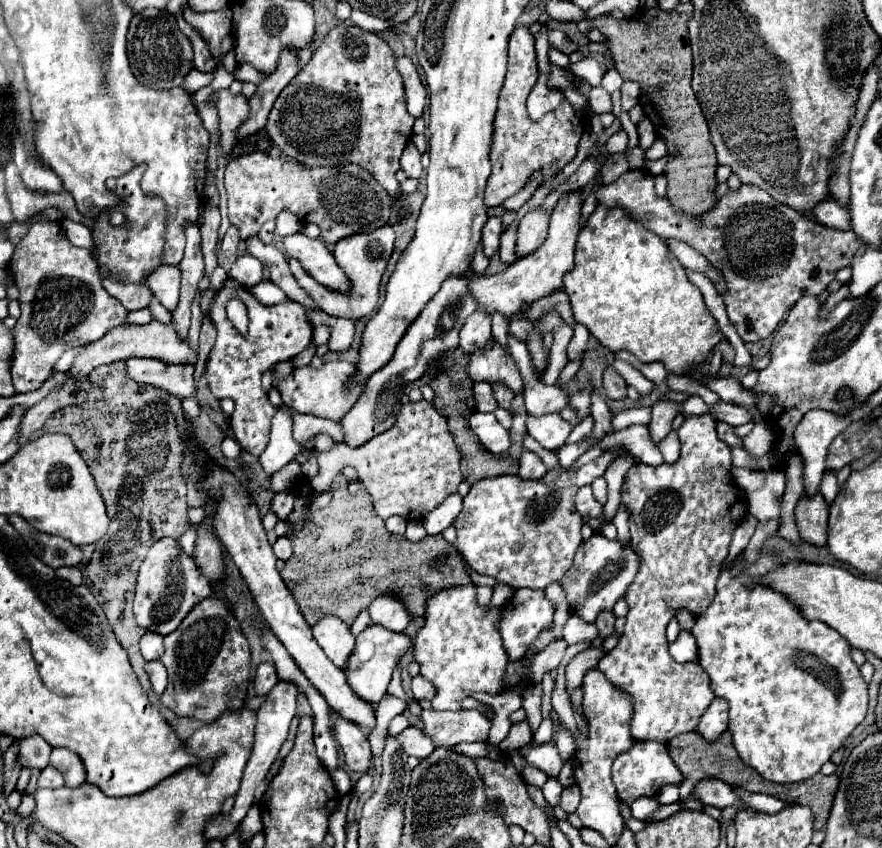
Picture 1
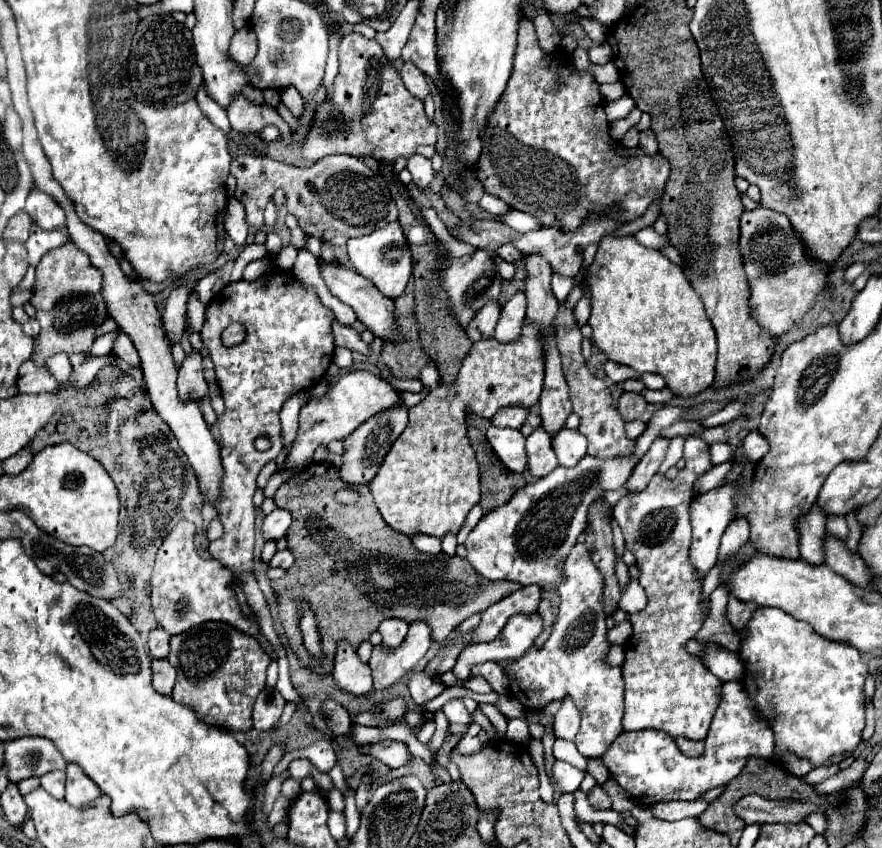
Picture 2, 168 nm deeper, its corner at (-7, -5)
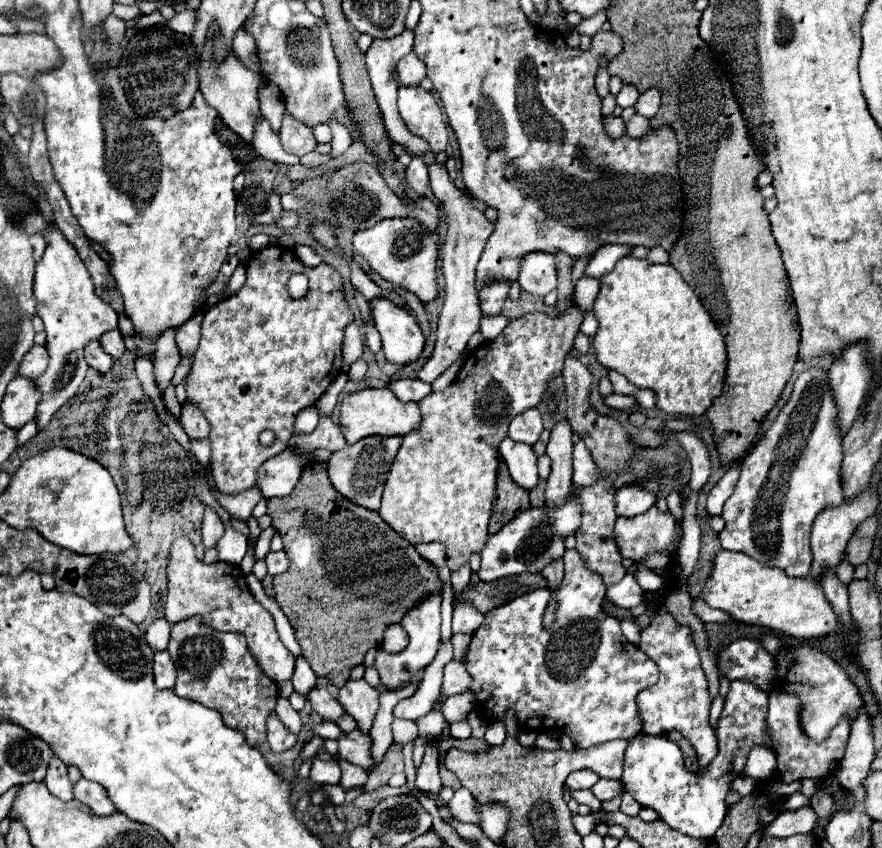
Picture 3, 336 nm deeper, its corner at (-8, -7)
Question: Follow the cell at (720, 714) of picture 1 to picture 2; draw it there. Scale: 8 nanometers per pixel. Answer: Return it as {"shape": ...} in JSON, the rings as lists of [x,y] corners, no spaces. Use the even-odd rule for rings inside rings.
{"shape":[[[734,680],[722,684],[722,700],[706,736],[706,750],[700,758],[684,758],[674,740],[660,730],[638,730],[622,732],[606,750],[602,762],[636,804],[654,806],[656,802],[670,800],[694,802],[704,792],[724,786],[736,778],[746,766],[748,758],[772,758],[772,750],[772,728],[762,718],[756,718],[752,698],[744,694],[740,680]]]}

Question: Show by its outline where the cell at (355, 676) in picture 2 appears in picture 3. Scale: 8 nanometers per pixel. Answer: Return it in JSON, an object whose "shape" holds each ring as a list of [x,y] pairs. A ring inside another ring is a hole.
{"shape":[[[363,678],[361,680],[347,680],[345,686],[339,690],[339,704],[357,720],[359,730],[369,732],[373,724],[373,716],[379,704],[379,692],[369,686]]]}

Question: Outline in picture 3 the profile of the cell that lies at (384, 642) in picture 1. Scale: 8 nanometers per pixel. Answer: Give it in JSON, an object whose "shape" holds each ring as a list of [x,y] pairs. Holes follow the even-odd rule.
{"shape":[[[429,596],[425,598],[421,604],[417,604],[413,610],[407,612],[407,616],[401,620],[401,625],[405,629],[409,637],[409,644],[403,652],[399,654],[385,654],[381,660],[375,660],[375,668],[379,672],[381,684],[387,690],[395,690],[395,688],[403,688],[405,684],[411,682],[411,676],[419,670],[423,670],[425,666],[429,666],[439,650],[439,626],[441,626],[441,596]]]}

